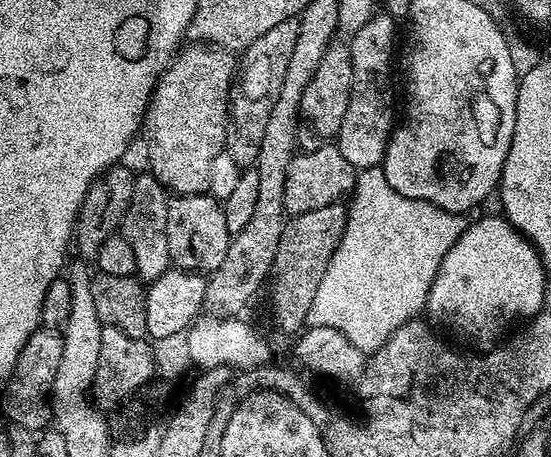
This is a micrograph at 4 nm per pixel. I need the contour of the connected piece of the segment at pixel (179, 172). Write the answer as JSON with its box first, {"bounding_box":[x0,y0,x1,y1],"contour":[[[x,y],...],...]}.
{"bounding_box":[142,44,238,195],"contour":[[[200,44],[197,47],[197,50],[186,51],[177,62],[175,59],[161,74],[142,119],[143,133],[148,133],[147,169],[173,195],[205,193],[210,184],[210,164],[219,153],[226,150],[224,141],[228,135],[230,121],[228,107],[234,79],[238,74],[238,62],[223,48],[213,48],[208,44]]]}

